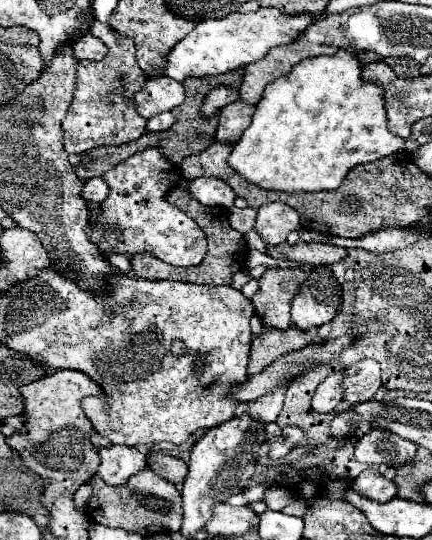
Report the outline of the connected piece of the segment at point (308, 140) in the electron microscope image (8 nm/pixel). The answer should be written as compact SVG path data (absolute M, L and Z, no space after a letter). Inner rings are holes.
M337 52L335 56L321 56L299 62L291 74L271 82L261 102L255 108L251 126L243 132L229 154L229 166L249 184L263 190L279 192L321 192L337 190L347 172L363 162L391 156L404 149L405 140L387 130L387 116L383 108L383 90L361 80L361 64L355 54ZM293 122L293 174L285 174L285 126Z

